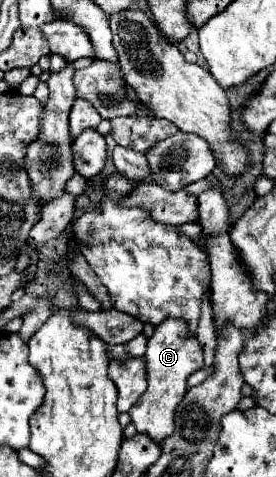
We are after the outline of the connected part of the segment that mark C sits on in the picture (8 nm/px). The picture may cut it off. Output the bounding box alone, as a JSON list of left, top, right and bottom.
[129,319,203,443]

